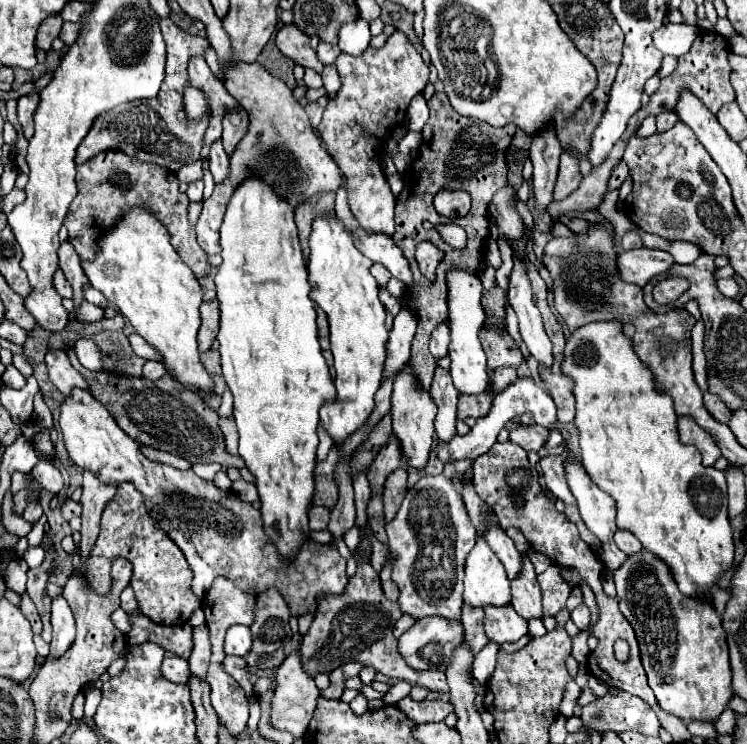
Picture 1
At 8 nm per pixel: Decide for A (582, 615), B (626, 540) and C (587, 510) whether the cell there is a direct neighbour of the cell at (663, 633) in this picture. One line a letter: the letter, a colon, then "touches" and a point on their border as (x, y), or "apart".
A: apart
B: touches (636, 553)
C: touches (621, 564)

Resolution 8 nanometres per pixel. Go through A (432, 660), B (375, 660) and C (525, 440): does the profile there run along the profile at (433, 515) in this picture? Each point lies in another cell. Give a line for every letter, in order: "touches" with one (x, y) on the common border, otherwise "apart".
A: touches (439, 615)
B: touches (400, 606)
C: apart

